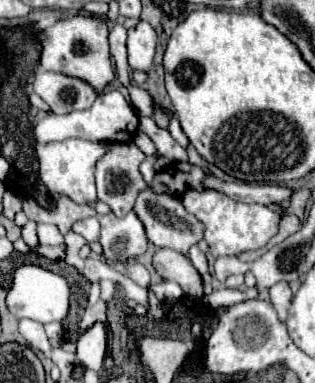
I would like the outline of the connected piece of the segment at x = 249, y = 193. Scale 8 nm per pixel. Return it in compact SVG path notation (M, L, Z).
M212 174L206 176L204 186L208 190L218 190L232 200L246 202L246 204L274 204L288 200L292 196L292 190L286 186L256 186L256 184L244 184L244 182L222 182L214 178Z

